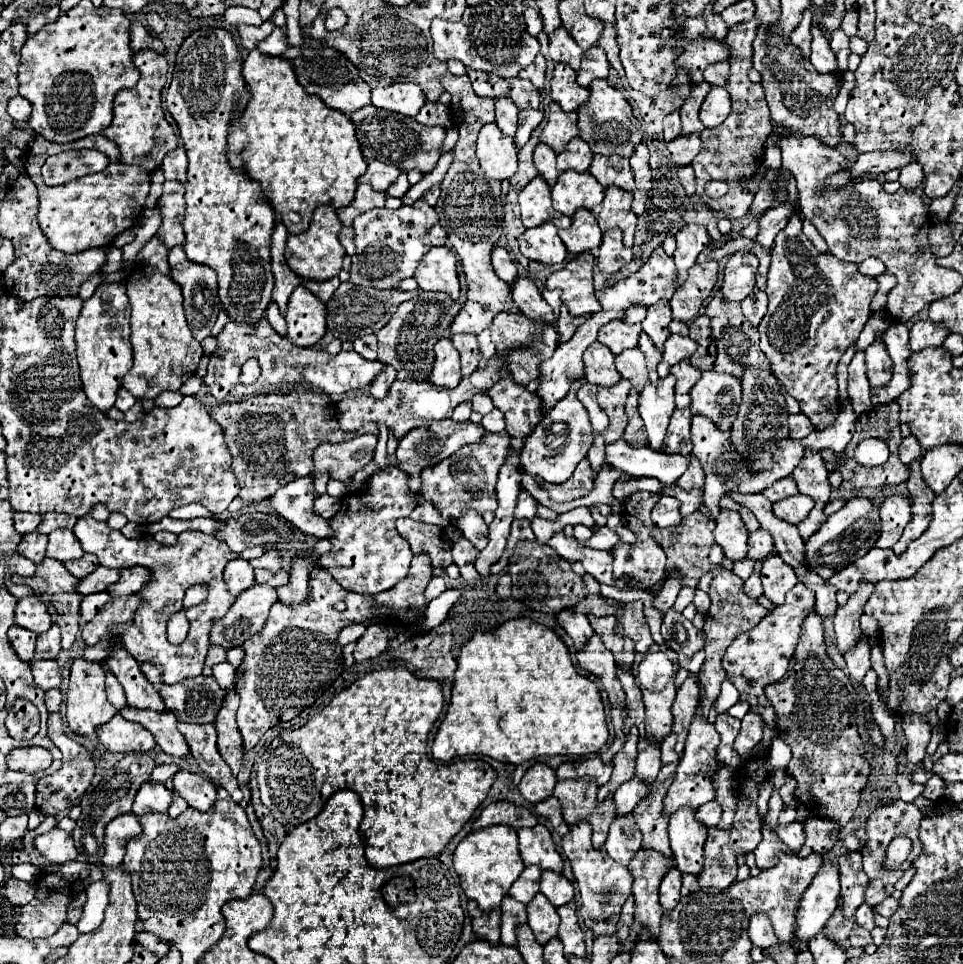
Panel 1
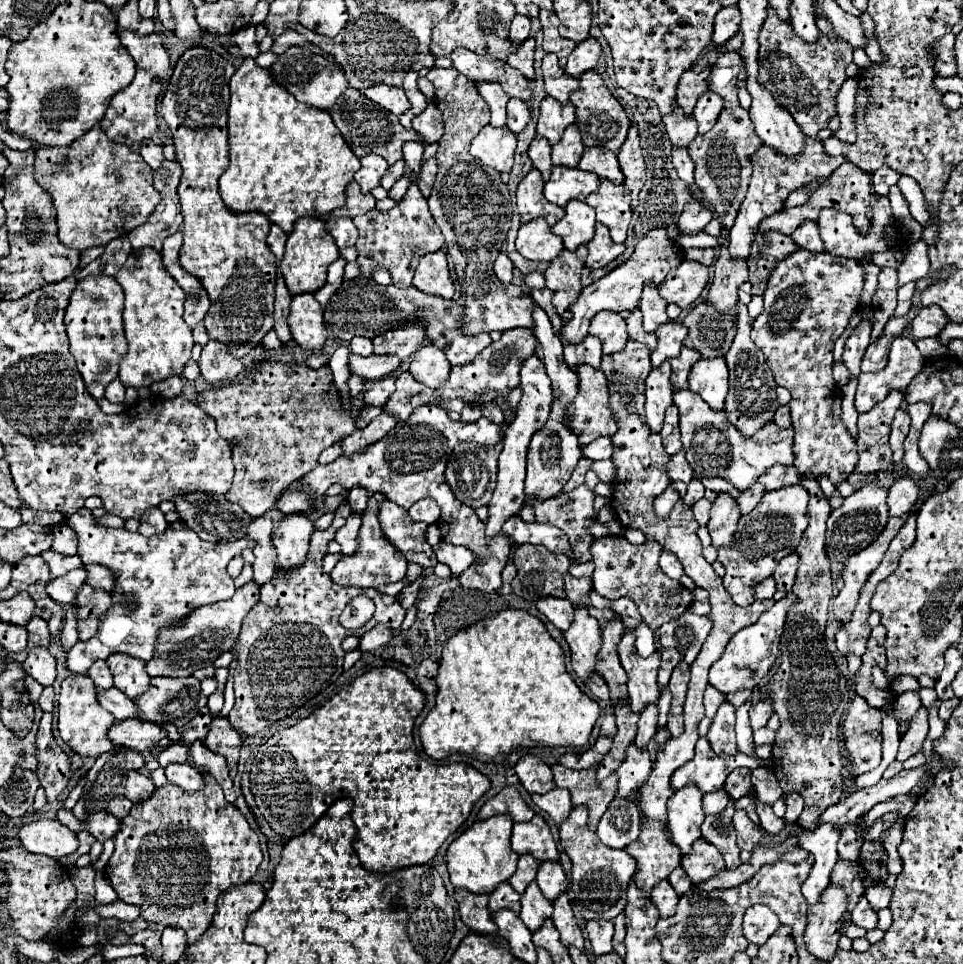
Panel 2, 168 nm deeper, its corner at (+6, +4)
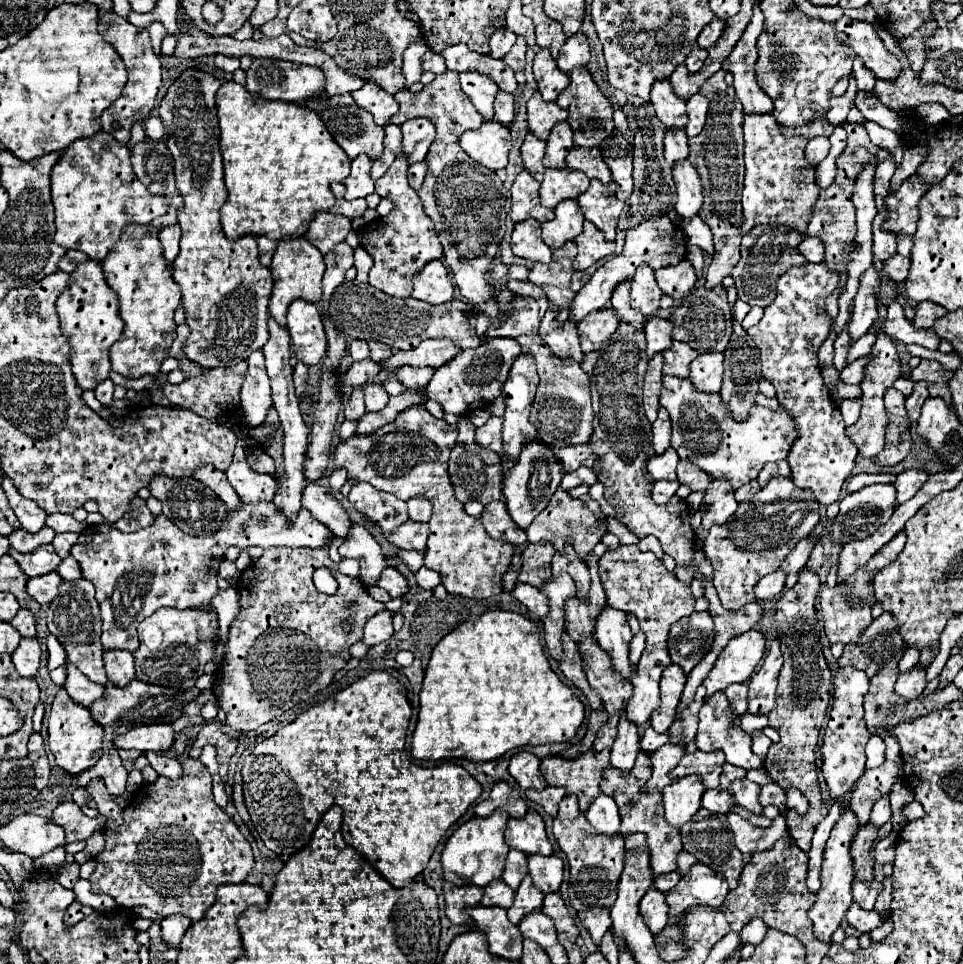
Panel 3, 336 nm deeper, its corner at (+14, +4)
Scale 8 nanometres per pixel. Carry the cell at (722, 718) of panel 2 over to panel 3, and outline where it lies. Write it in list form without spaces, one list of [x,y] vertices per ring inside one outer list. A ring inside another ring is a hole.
[[[722,691],[714,693],[714,695],[702,705],[702,709],[700,709],[700,725],[698,725],[698,733],[696,733],[696,745],[698,745],[700,751],[706,751],[706,753],[718,751],[718,749],[724,751],[726,761],[728,761],[730,765],[736,765],[736,767],[742,767],[742,769],[762,767],[762,759],[760,759],[756,753],[752,753],[752,749],[750,749],[750,741],[752,741],[752,739],[750,739],[748,733],[744,733],[744,731],[740,729],[738,717],[740,717],[740,715],[736,715],[736,713],[730,709],[724,693],[722,693]]]

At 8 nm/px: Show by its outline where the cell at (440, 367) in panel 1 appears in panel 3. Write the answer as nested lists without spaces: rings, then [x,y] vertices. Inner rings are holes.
[[[400,367],[398,369],[398,379],[408,387],[408,389],[418,389],[426,387],[428,381],[432,379],[434,369],[432,367]]]

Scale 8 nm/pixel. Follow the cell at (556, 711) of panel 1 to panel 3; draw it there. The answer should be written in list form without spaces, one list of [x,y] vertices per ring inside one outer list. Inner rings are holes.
[[[488,611],[448,633],[432,651],[420,691],[420,713],[412,733],[412,757],[438,761],[466,757],[472,761],[492,761],[510,749],[524,745],[568,743],[584,721],[584,705],[550,669],[540,645],[534,621],[514,611]]]

